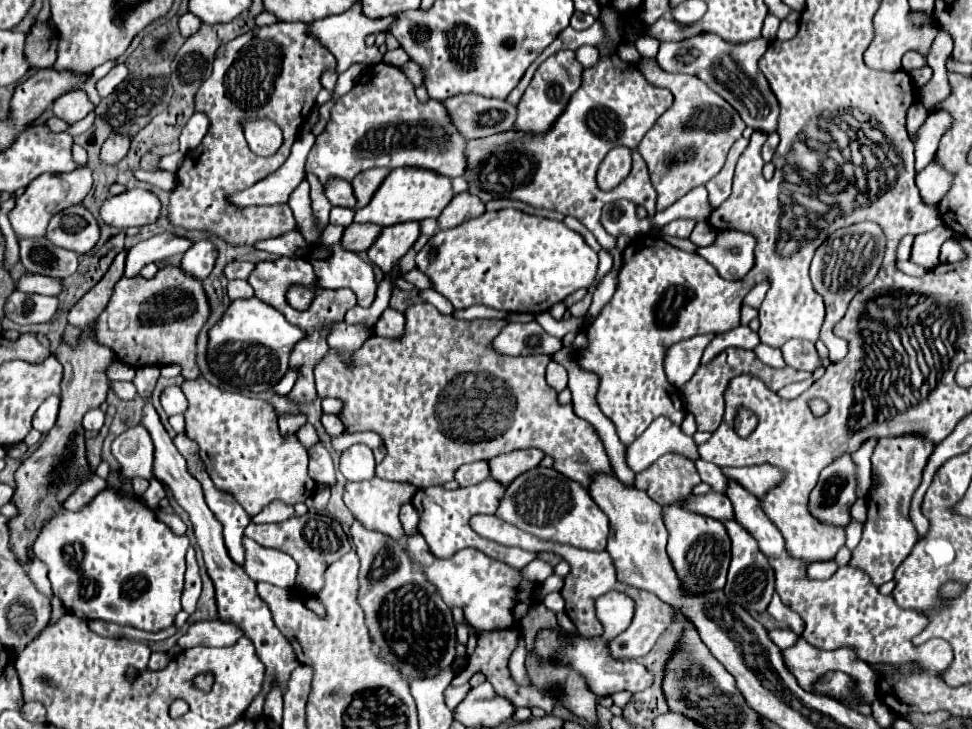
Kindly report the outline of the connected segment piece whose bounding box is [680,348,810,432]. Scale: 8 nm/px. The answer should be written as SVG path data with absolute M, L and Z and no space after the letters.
M728 348L728 350L720 352L708 364L702 364L696 370L696 374L690 378L690 382L680 388L680 398L682 398L684 406L686 406L686 410L690 414L694 414L700 432L714 432L720 426L722 416L724 416L724 392L726 392L730 380L736 378L736 376L740 376L740 374L754 374L754 376L758 376L772 392L778 392L786 384L800 382L800 380L804 380L804 378L810 376L808 372L798 372L798 370L792 370L788 366L786 368L780 368L780 370L778 368L770 368L764 362L760 362L752 350Z

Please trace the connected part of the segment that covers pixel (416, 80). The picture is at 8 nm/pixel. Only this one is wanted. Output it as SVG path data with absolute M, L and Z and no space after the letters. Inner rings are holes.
M406 62L404 66L400 66L400 70L404 70L404 74L408 74L410 82L414 84L414 88L420 86L420 82L422 82L422 72L420 72L420 68L418 68L414 62Z

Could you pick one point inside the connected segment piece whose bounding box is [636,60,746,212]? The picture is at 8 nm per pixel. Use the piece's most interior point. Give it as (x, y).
(688, 144)

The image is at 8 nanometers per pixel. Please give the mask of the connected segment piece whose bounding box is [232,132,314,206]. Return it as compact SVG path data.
M306 132L300 134L300 138L294 142L292 152L284 166L280 170L268 174L268 178L262 178L248 190L242 190L232 196L232 202L236 206L264 206L264 204L282 204L288 202L288 196L292 190L300 184L304 178L304 162L314 144L314 134Z

